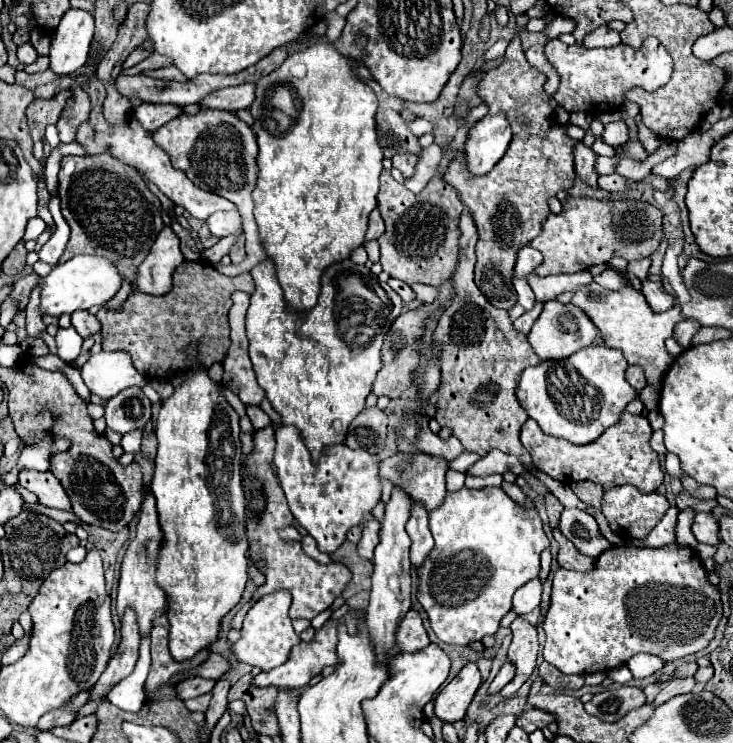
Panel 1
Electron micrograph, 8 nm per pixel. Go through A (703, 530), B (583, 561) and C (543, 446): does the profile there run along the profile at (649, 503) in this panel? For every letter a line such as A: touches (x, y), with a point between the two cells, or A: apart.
A: apart
B: apart
C: touches (633, 485)

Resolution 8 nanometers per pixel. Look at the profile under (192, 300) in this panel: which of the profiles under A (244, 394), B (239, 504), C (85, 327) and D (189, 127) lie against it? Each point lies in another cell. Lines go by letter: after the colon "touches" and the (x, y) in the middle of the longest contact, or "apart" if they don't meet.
A: touches (228, 319)
B: touches (196, 367)
C: touches (99, 322)
D: touches (228, 275)

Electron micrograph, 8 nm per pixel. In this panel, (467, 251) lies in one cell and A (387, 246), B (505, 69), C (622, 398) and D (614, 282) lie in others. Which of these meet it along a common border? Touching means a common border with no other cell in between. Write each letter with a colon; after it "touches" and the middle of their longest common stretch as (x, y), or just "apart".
A: touches (458, 243)
B: touches (475, 264)
C: touches (516, 387)
D: apart

